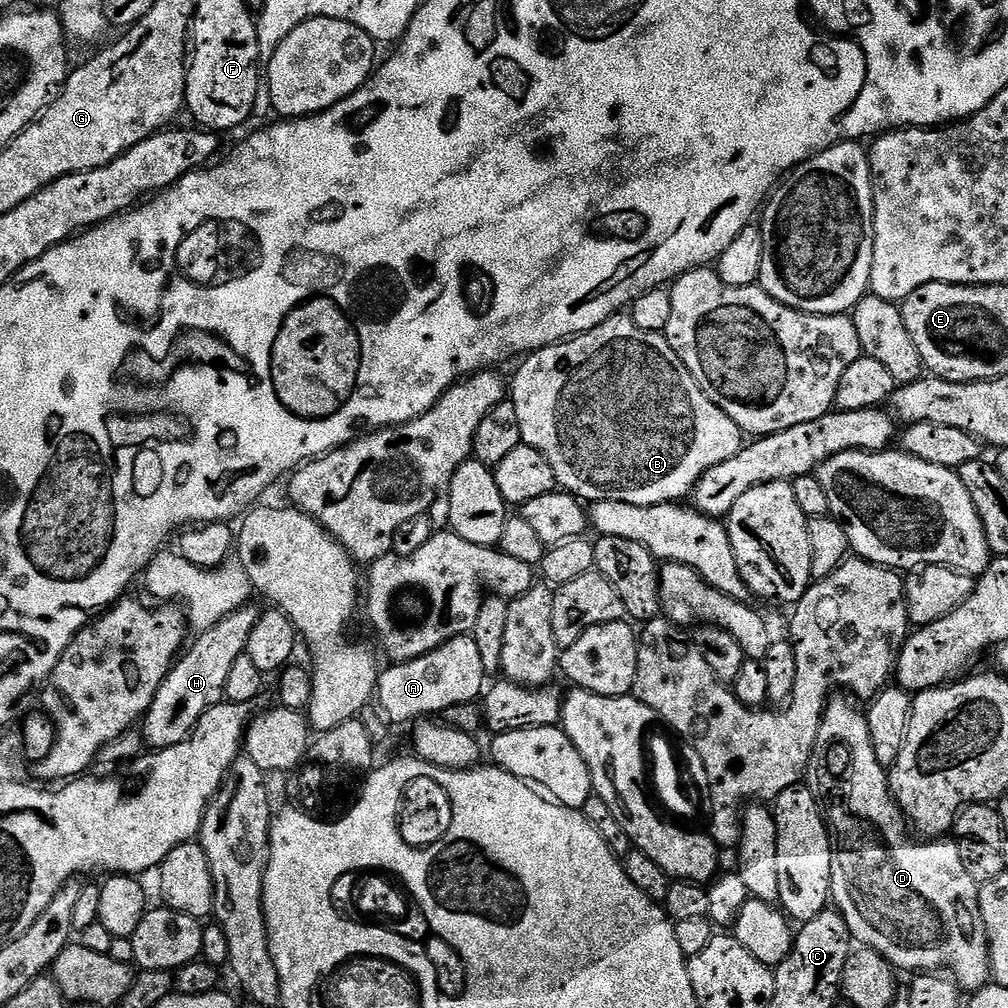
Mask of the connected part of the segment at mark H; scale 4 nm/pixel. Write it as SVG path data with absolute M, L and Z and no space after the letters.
M252 606L239 608L237 612L232 612L225 620L218 622L218 626L199 633L200 641L177 659L143 717L142 740L147 747L149 744L152 750L163 750L178 746L191 736L204 711L224 700L226 674L230 674L230 666L234 666L234 662L245 655L250 630L254 630L257 615L257 609L252 609Z

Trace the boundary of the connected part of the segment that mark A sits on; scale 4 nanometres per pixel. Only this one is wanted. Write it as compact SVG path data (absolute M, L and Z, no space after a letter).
M465 634L447 640L433 652L427 652L404 664L393 663L379 673L375 699L381 713L393 725L404 724L407 720L419 721L428 718L431 712L447 713L449 708L457 708L459 704L470 704L481 699L485 691L486 673L482 666L482 657L478 650L475 635Z

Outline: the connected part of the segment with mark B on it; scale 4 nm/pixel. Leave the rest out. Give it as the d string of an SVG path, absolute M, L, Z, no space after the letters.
M627 315L611 316L598 327L573 336L567 342L538 348L525 360L528 361L517 370L512 384L510 380L510 403L518 414L520 439L527 447L542 453L550 470L554 470L557 485L581 501L617 500L618 502L630 502L634 506L680 502L695 489L702 474L706 474L706 470L718 466L718 462L726 462L726 458L734 458L734 454L738 454L741 450L742 433L740 428L714 402L710 402L710 398L706 398L702 386L698 386L698 382L690 374L690 370L686 370L686 366L680 361L678 354L674 354L674 350L668 345L668 337L658 332L642 330Z

